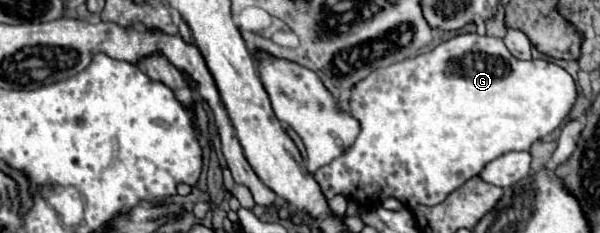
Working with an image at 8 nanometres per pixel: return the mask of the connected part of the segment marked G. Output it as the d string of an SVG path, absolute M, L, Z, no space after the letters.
M463 33L463 35L457 35L441 45L437 45L435 49L427 51L427 53L421 53L417 57L411 57L411 59L405 59L405 61L399 61L391 67L385 67L385 69L375 69L369 77L365 77L363 81L359 81L353 89L351 89L351 101L349 101L349 107L351 107L351 113L355 119L359 119L361 123L361 133L359 137L355 139L353 147L339 159L335 159L331 165L325 165L321 167L317 173L315 173L315 179L317 183L323 187L323 195L325 199L333 199L337 193L345 195L347 199L353 199L357 201L359 205L363 207L377 207L381 205L381 201L385 199L387 195L387 189L389 189L389 197L395 197L399 199L407 209L415 209L417 205L437 205L441 203L451 191L455 191L457 187L461 187L467 179L471 179L473 175L477 175L487 163L491 163L493 159L509 153L509 151L529 151L529 147L547 137L551 131L555 131L563 121L565 117L571 113L573 105L577 101L577 85L575 85L575 79L563 69L559 67L557 63L551 63L551 61L545 61L545 59L529 59L529 61L521 61L517 57L513 57L503 39L497 39L497 37L481 37L477 33Z

